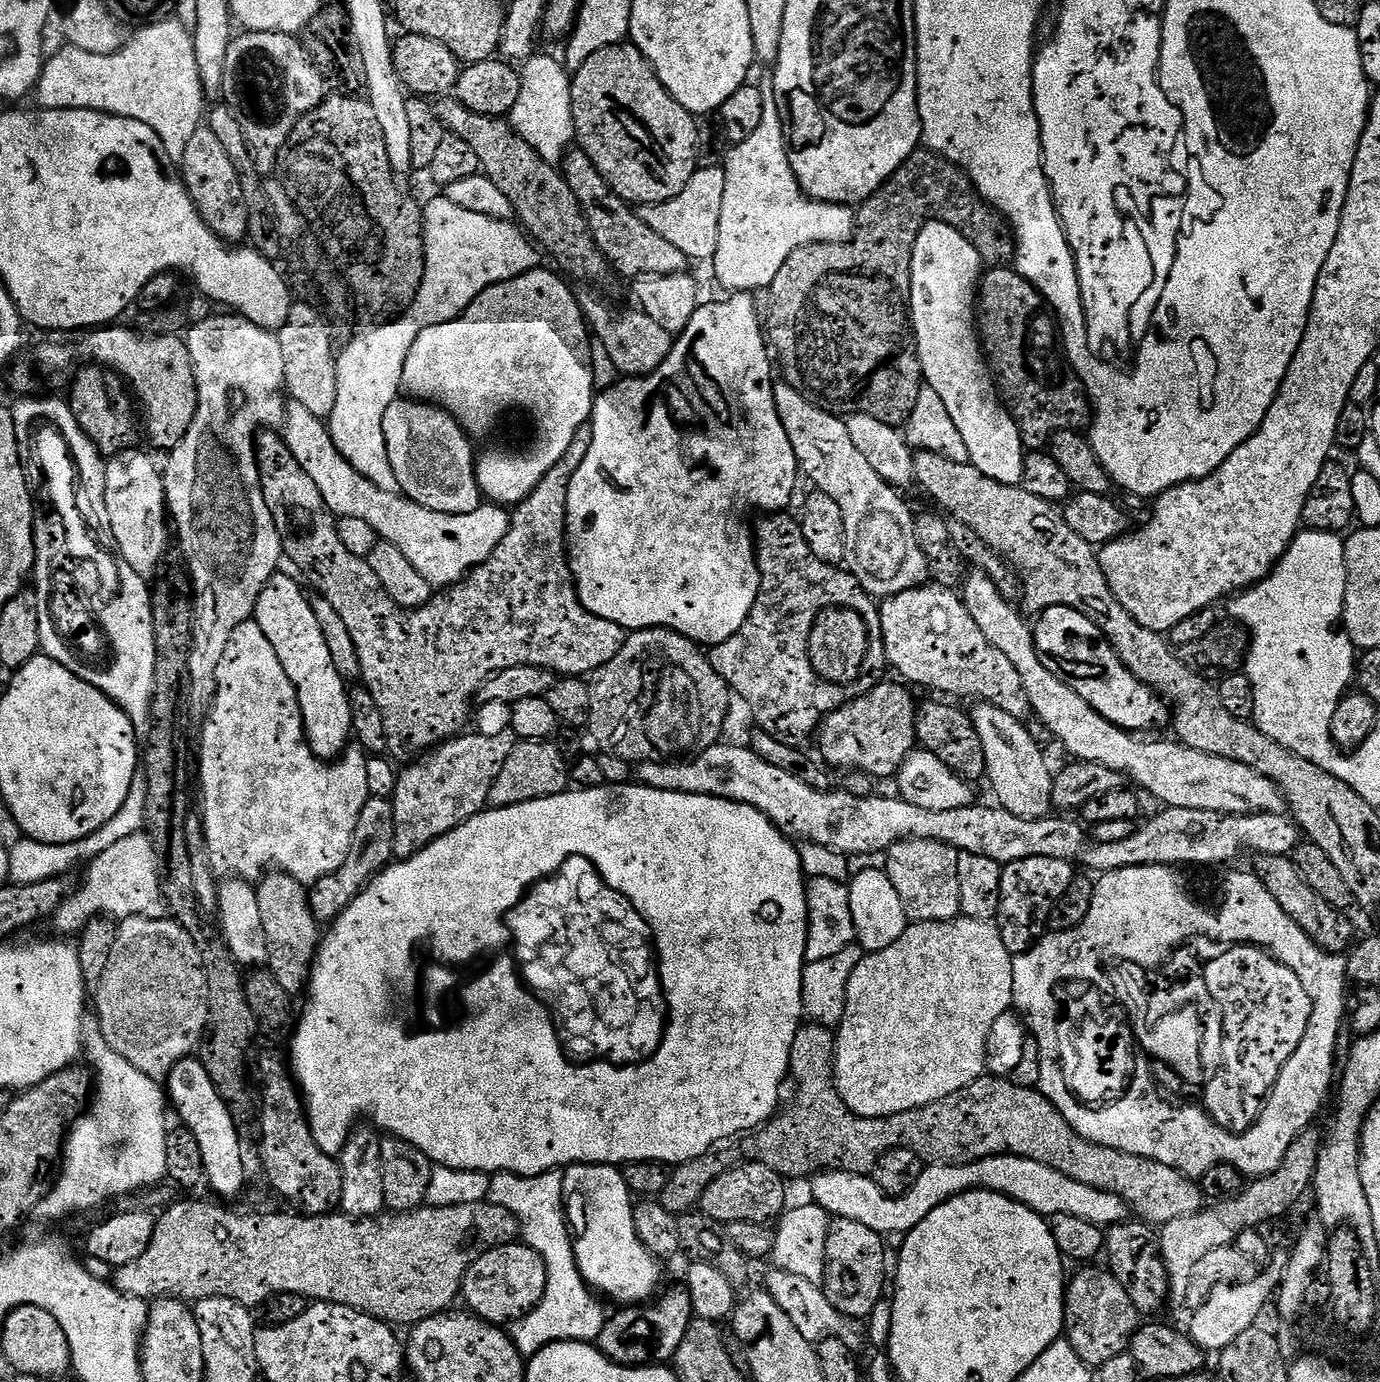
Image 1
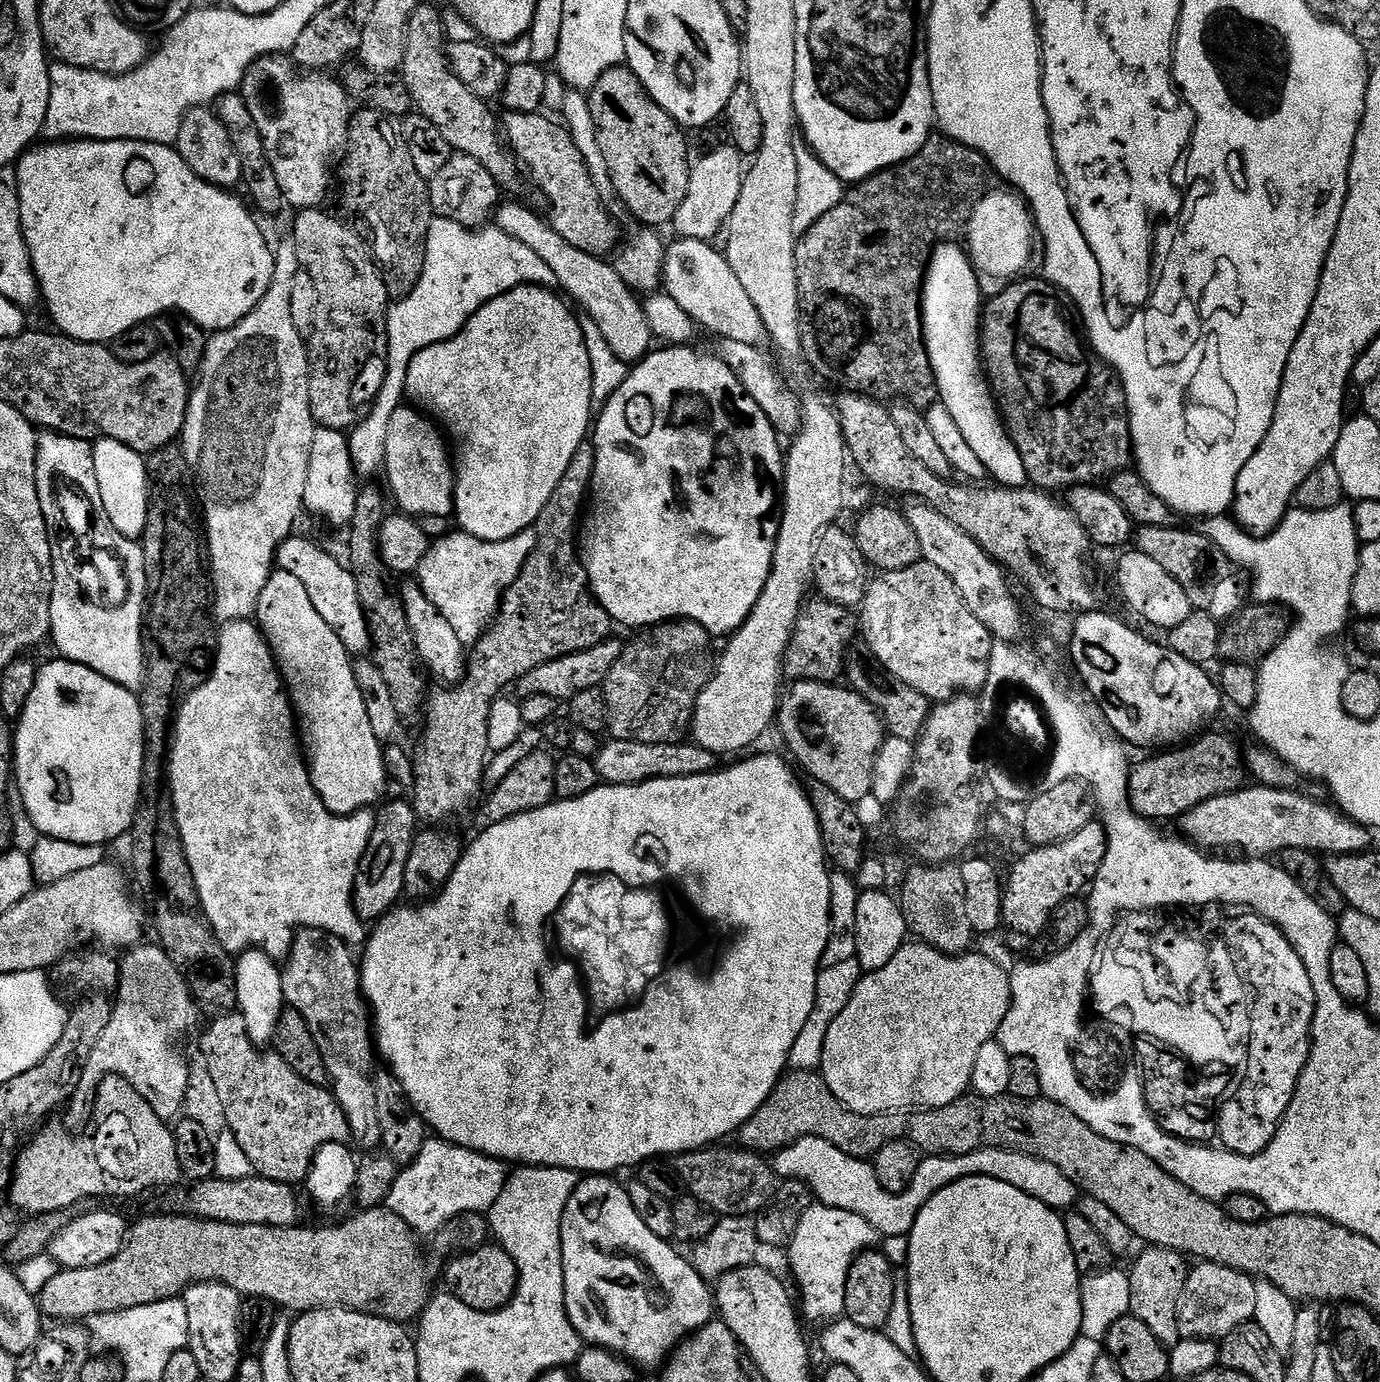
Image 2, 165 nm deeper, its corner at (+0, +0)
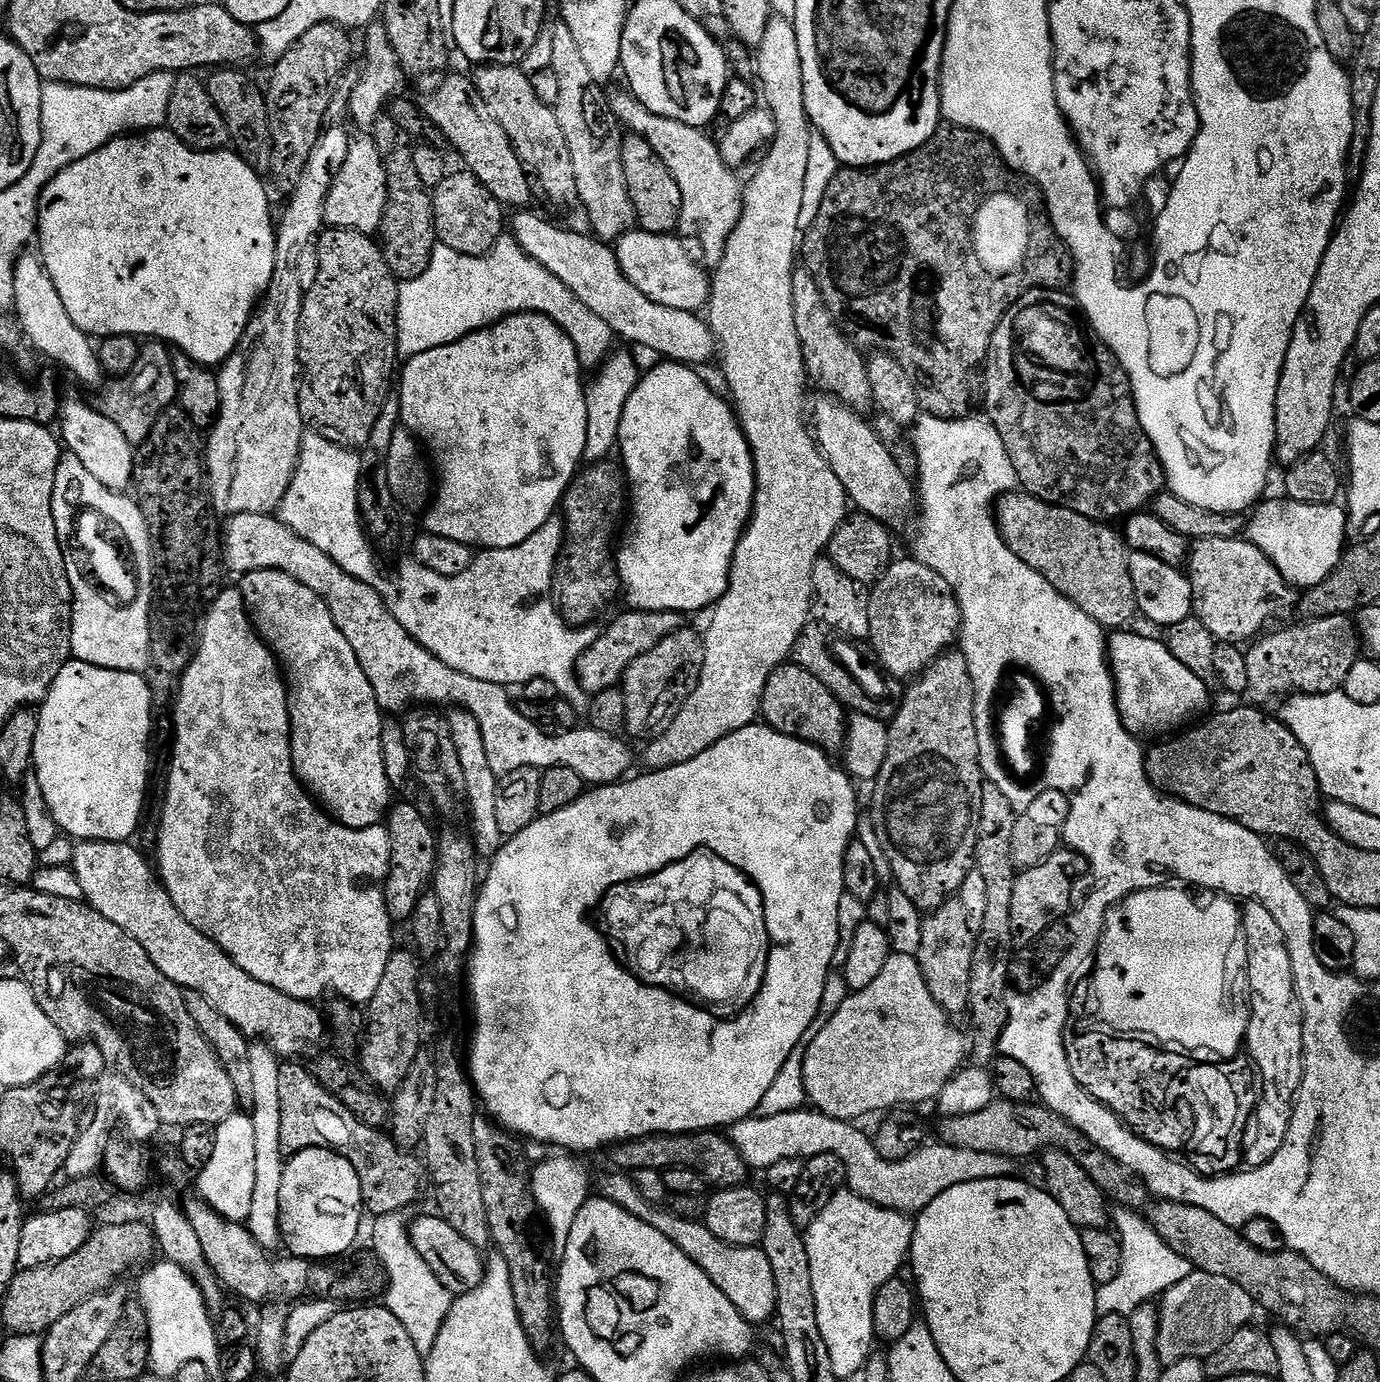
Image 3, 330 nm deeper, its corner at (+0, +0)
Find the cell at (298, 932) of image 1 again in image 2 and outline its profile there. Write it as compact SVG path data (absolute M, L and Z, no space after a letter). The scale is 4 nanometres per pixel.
M301 928L296 935L292 937L292 948L289 950L286 959L282 964L280 977L282 978L282 990L284 991L285 1005L294 1010L298 1010L298 1014L302 1014L302 1018L306 1018L306 1026L310 1026L310 1034L314 1034L314 1042L318 1042L318 1050L322 1050L322 1062L328 1071L328 1079L330 1081L330 1091L335 1096L338 1106L342 1110L342 1114L346 1114L346 1122L348 1123L349 1137L354 1141L355 1147L368 1148L364 1150L376 1150L382 1145L382 1126L378 1123L378 1094L376 1093L376 1077L374 1069L378 1064L378 1056L374 1051L374 1021L370 1015L370 1009L367 1000L364 999L364 989L360 986L360 969L358 967L357 957L352 957L353 949L342 938L338 938L334 934L330 934L326 930L318 930L317 928Z

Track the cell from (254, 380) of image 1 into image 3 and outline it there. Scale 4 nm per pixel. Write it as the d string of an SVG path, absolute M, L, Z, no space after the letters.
M341 90L337 92L334 99L330 102L330 110L326 117L327 127L321 132L316 148L310 154L310 158L306 162L306 170L302 170L302 178L296 181L291 189L292 197L288 200L288 205L284 208L284 213L279 213L278 223L275 225L276 230L276 249L274 250L274 274L267 292L264 293L257 309L252 313L252 318L249 320L246 330L242 334L240 344L235 348L228 359L218 368L218 379L220 382L220 414L216 418L216 423L212 425L206 436L206 467L208 470L208 487L210 489L210 504L217 513L221 512L224 518L229 516L237 516L243 512L250 514L272 514L279 509L283 499L286 498L286 492L291 486L291 480L295 476L296 467L299 464L300 447L303 444L303 438L306 433L306 427L302 420L302 414L299 410L299 394L301 383L301 367L299 358L299 316L302 314L305 288L302 282L298 282L298 261L300 261L302 250L306 250L306 246L314 243L317 237L320 236L322 229L325 227L324 211L326 210L326 198L328 192L332 189L334 178L338 178L338 174L342 170L342 166L346 162L346 154L348 153L348 145L350 143L350 132L347 132L340 123L346 120L348 116L348 95L347 91Z

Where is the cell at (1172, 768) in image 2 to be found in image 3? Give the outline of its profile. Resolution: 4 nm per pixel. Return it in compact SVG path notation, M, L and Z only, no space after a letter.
M1248 707L1252 708L1232 708L1201 728L1189 727L1180 734L1185 736L1180 736L1177 740L1165 739L1163 742L1153 743L1156 745L1152 749L1149 747L1144 757L1144 769L1148 781L1165 796L1172 796L1183 804L1201 808L1210 814L1230 818L1261 838L1277 836L1277 841L1290 842L1296 836L1296 828L1304 824L1304 812L1296 808L1296 792L1308 792L1308 788L1312 788L1312 796L1320 796L1320 783L1316 781L1314 766L1304 753L1302 742L1294 738L1283 719L1276 717L1275 720L1259 707Z

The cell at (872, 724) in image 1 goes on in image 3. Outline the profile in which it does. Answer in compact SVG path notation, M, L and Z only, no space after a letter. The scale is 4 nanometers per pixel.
M785 662L768 676L760 699L760 716L775 732L823 748L829 754L839 753L845 747L846 709L832 697L826 686L822 686L822 682L818 682L818 678L814 678L814 674L806 674L806 670L797 664Z

